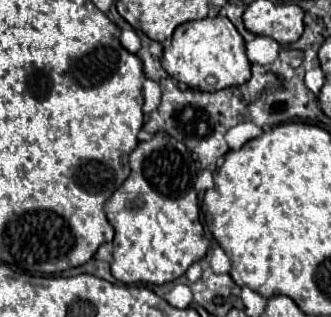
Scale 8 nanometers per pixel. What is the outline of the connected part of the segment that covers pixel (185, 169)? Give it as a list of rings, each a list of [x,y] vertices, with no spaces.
[[[156,133],[130,153],[130,175],[108,199],[104,211],[114,227],[114,279],[120,283],[164,285],[206,255],[210,241],[200,223],[196,197],[196,163],[184,143]]]

